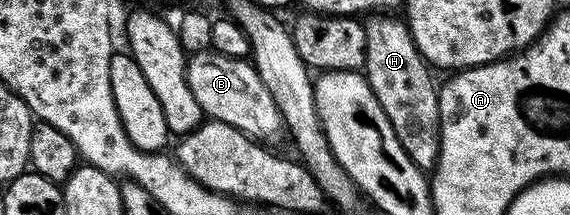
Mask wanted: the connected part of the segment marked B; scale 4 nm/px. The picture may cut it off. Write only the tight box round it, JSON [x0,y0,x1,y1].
[186,50,282,138]

